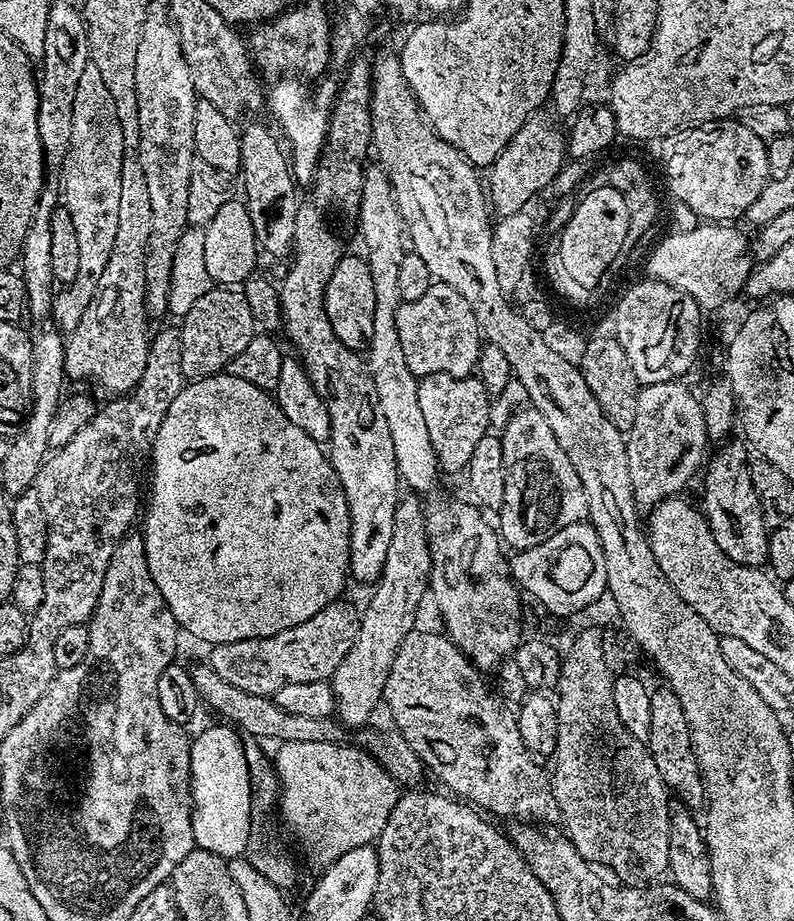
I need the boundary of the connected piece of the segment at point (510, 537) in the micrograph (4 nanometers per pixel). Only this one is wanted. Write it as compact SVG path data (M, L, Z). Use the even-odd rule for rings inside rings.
M525 406L521 412L513 411L502 429L500 441L506 466L506 498L498 510L498 531L509 549L533 548L546 542L546 538L558 534L558 530L562 530L564 526L570 526L579 520L588 520L588 503L582 478L578 478L574 462L566 458L566 450L562 450L558 438L554 438L554 430L550 430L550 422L546 422L541 412L531 406Z

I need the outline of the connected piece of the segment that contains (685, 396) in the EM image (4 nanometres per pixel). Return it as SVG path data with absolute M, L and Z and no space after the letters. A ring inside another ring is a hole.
M680 380L643 385L638 394L638 414L634 414L634 426L626 433L626 443L637 509L652 510L664 500L679 497L692 475L701 471L709 451L701 397Z

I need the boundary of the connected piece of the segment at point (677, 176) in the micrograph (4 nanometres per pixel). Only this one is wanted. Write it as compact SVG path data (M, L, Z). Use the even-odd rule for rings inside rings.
M725 118L715 122L704 122L699 126L688 126L671 137L672 149L664 160L664 180L672 196L685 204L694 215L704 222L732 222L735 216L743 217L748 207L762 194L770 179L766 166L765 137L760 137L752 128L739 124L739 119Z

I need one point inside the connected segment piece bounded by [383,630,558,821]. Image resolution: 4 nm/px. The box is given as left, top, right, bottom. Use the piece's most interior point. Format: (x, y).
(466, 735)

